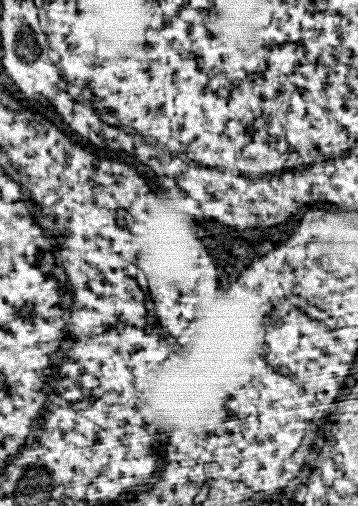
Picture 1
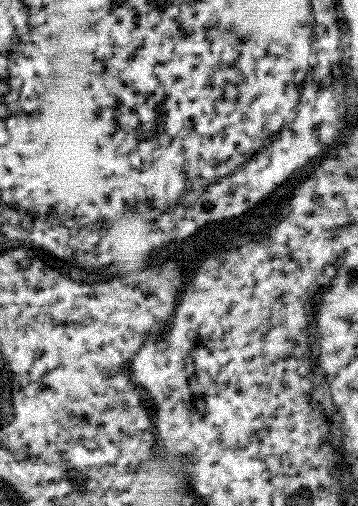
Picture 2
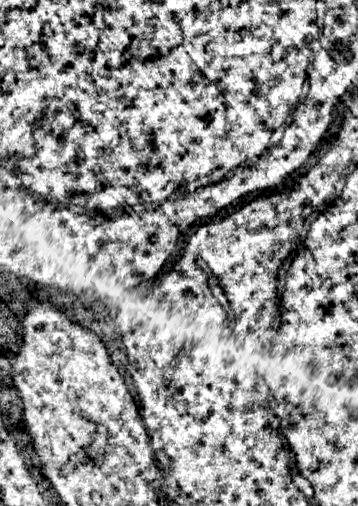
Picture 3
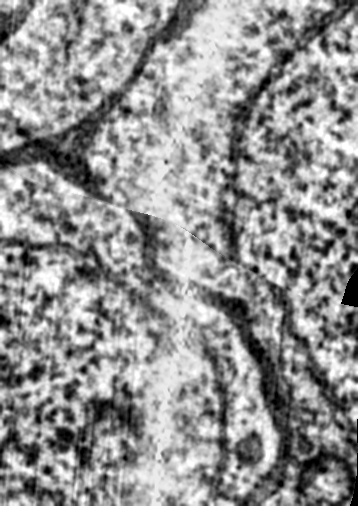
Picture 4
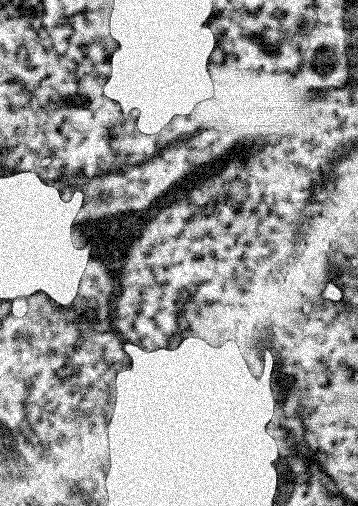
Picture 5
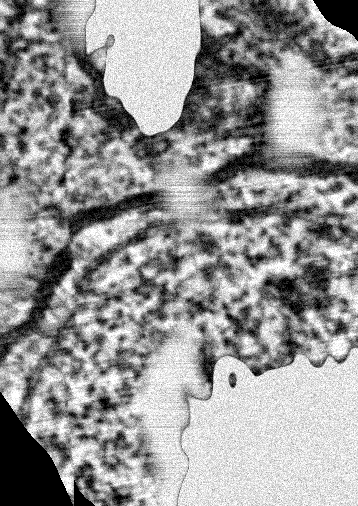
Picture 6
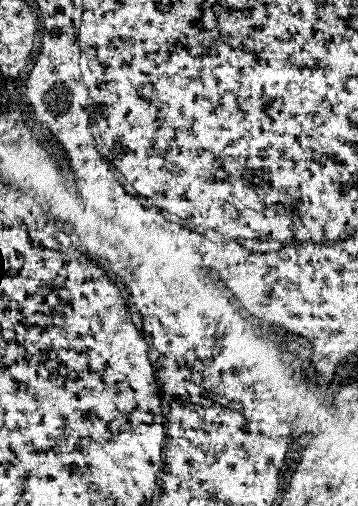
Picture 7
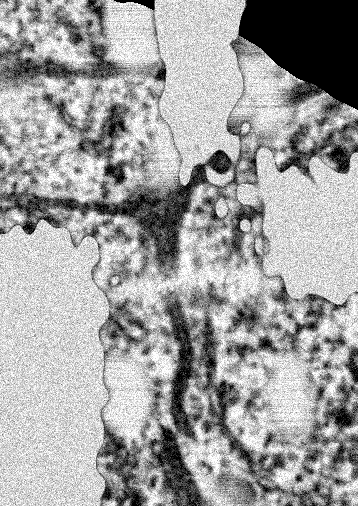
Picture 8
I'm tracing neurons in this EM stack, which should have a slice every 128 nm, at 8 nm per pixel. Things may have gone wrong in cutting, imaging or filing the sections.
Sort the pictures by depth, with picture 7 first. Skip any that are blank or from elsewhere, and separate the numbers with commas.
7, 3, 4, 8, 1, 5, 2, 6

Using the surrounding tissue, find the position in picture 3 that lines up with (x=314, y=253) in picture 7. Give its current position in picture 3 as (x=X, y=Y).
(x=93, y=212)

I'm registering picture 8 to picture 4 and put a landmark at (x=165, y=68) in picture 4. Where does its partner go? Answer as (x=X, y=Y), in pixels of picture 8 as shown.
(x=30, y=215)

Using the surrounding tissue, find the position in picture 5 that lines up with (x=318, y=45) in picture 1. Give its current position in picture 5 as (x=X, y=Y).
(x=33, y=51)

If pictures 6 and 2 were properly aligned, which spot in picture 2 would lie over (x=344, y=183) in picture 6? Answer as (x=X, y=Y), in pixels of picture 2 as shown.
(x=325, y=133)

